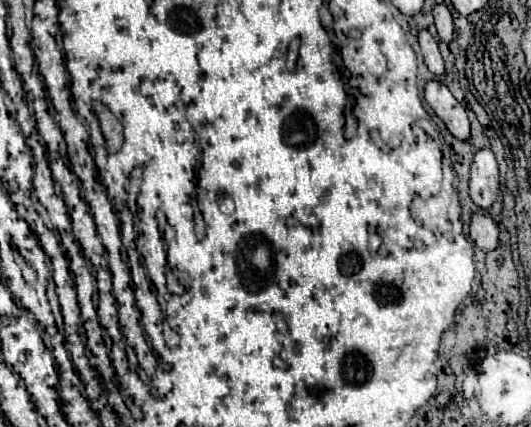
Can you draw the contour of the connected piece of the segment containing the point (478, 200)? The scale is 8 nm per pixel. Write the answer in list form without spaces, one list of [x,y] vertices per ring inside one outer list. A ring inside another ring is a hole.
[[[480,149],[476,151],[470,167],[470,197],[478,207],[488,209],[496,201],[498,193],[500,181],[496,157],[490,149]]]

